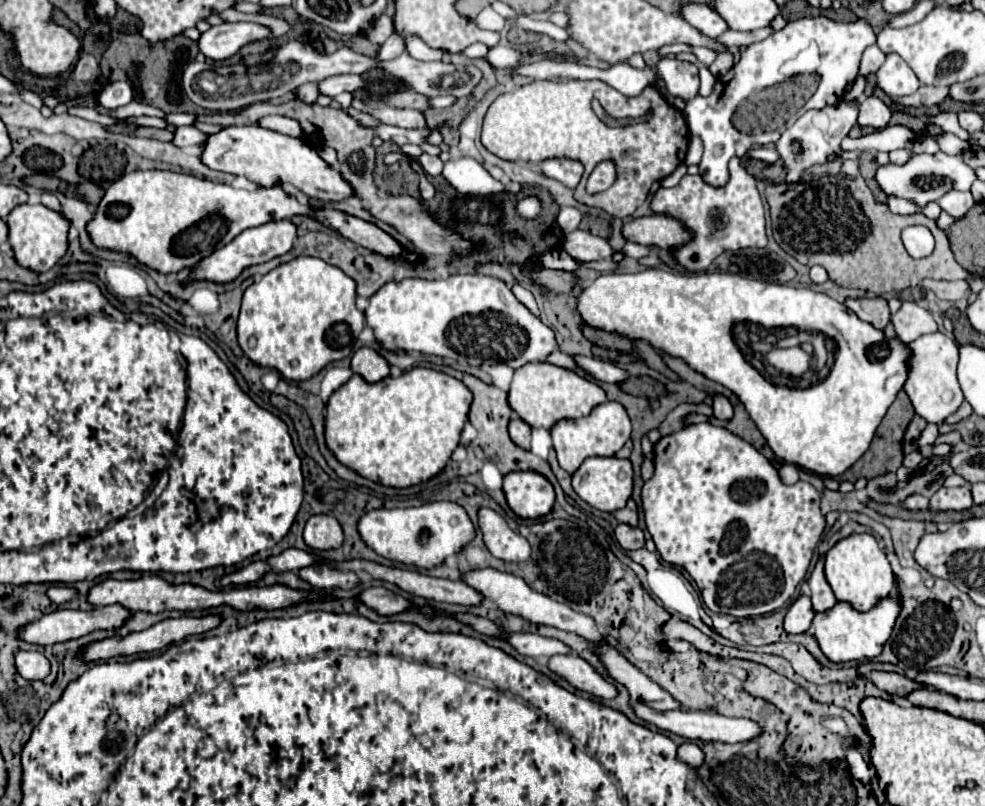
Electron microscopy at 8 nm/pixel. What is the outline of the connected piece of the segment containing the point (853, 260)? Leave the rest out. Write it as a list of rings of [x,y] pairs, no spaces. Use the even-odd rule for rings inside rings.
[[[835,175],[835,177],[819,177],[809,183],[783,183],[783,185],[767,185],[765,199],[771,207],[771,223],[773,223],[773,237],[779,247],[795,257],[803,265],[821,265],[827,269],[829,279],[839,287],[853,287],[863,289],[875,295],[883,295],[889,291],[901,291],[907,287],[917,287],[925,277],[931,279],[967,279],[969,273],[955,261],[953,251],[949,247],[947,235],[935,225],[933,219],[927,219],[923,213],[913,215],[895,215],[889,211],[887,205],[881,205],[873,199],[869,187],[865,185],[863,177],[849,177],[849,175]],[[907,225],[925,225],[933,233],[937,247],[935,255],[925,259],[913,259],[903,243],[901,231]]]

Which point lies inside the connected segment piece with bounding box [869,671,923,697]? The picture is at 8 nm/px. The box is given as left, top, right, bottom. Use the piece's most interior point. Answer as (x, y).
(895, 684)

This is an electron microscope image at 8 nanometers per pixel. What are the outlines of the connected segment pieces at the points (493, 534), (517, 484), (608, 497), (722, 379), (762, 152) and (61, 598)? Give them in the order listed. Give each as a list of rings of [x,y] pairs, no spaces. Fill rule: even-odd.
[[[479,509],[479,527],[483,531],[483,541],[493,557],[515,563],[527,561],[531,553],[529,541],[509,529],[509,525],[499,513],[491,509]]]
[[[533,471],[505,475],[503,491],[507,505],[521,519],[545,517],[555,503],[553,485]]]
[[[589,457],[573,473],[573,489],[591,507],[595,507],[599,511],[615,513],[617,509],[623,509],[627,505],[631,491],[633,491],[631,461],[629,459],[617,459],[617,457]]]
[[[643,269],[639,273],[609,273],[583,287],[577,297],[575,311],[585,325],[607,333],[617,333],[631,341],[647,341],[659,353],[667,353],[685,361],[693,371],[733,391],[745,405],[761,435],[767,439],[773,453],[785,463],[793,463],[817,475],[837,477],[845,473],[869,449],[875,429],[879,427],[883,415],[887,413],[889,405],[895,401],[895,395],[903,389],[903,383],[907,379],[907,357],[911,351],[901,339],[887,339],[883,331],[875,329],[871,323],[861,321],[851,309],[827,297],[825,293],[757,281],[752,275],[749,277],[745,273],[701,272],[697,275],[661,269]],[[741,321],[751,321],[763,327],[815,329],[831,337],[837,343],[837,355],[829,377],[807,389],[771,385],[743,359],[733,341],[733,327]],[[873,345],[885,345],[887,353],[881,359],[869,359],[869,351]]]
[[[767,147],[751,149],[747,155],[749,155],[751,159],[759,159],[759,161],[763,161],[763,163],[775,163],[775,161],[779,161],[777,151],[775,151],[775,149],[767,149]]]
[[[53,585],[53,587],[49,587],[49,591],[47,591],[47,597],[49,597],[53,603],[57,603],[57,605],[71,601],[73,595],[77,595],[77,589],[67,587],[67,585]]]

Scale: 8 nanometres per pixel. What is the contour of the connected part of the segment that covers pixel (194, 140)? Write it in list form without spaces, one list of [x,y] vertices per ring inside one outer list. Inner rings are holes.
[[[177,127],[175,129],[175,133],[173,133],[173,145],[177,145],[177,147],[191,147],[191,145],[203,145],[205,143],[205,139],[207,139],[207,135],[205,133],[201,133],[201,131],[197,131],[195,127]]]

